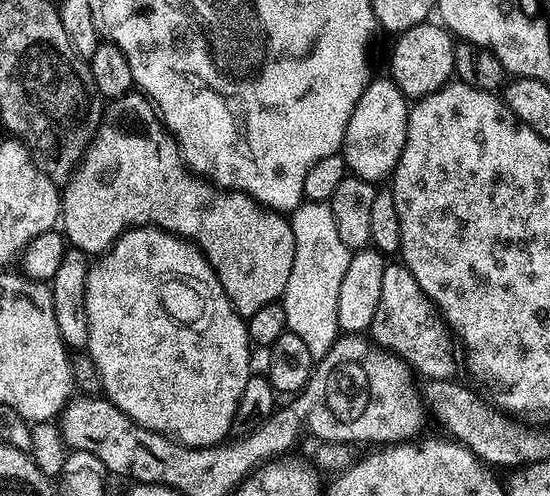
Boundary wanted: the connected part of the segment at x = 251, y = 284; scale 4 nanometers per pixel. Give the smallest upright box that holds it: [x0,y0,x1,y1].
[59,91,295,318]

